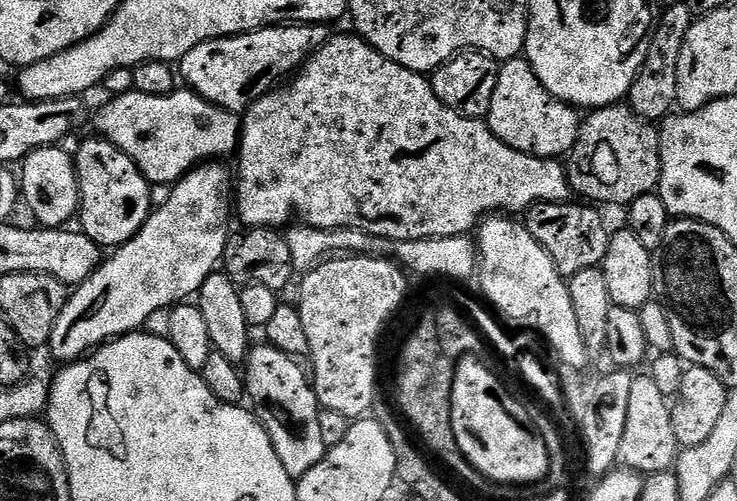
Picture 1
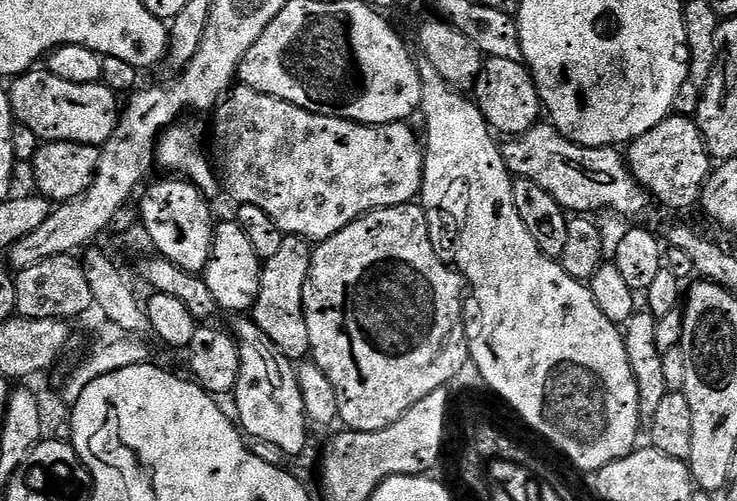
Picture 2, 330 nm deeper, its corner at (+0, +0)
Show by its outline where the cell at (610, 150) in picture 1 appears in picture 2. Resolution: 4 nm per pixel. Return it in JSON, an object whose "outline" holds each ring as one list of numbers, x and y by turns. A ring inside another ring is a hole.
{"outline":[[675,114,666,117,662,122,658,122,658,126,654,126,654,130,646,130,646,134,642,134,637,140,633,140,631,144,627,145,626,159,632,177,648,191,649,197,655,203,657,200,658,203,665,204,668,208,688,208,691,204,693,206,699,205,704,183,712,175,714,167,714,161,708,154,708,147,695,119,691,116]]}

